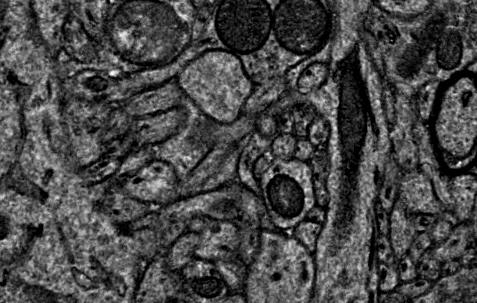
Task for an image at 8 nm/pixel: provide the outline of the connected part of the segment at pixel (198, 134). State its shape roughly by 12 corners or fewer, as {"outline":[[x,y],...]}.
{"outline":[[186,95],[180,129],[153,144],[154,160],[185,180],[212,146],[212,121]]}

